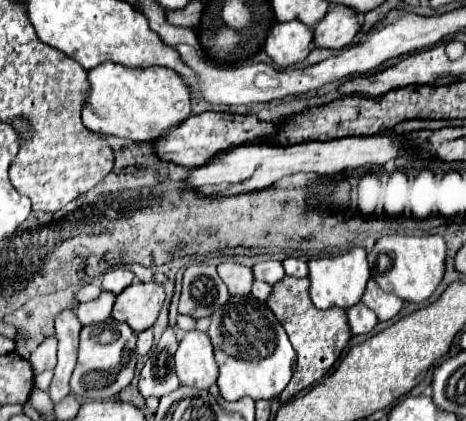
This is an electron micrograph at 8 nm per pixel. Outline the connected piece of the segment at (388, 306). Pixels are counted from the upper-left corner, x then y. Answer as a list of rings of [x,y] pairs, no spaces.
[[[374,279],[368,281],[362,303],[376,313],[378,321],[390,321],[402,309],[402,299],[392,293],[384,293]]]

